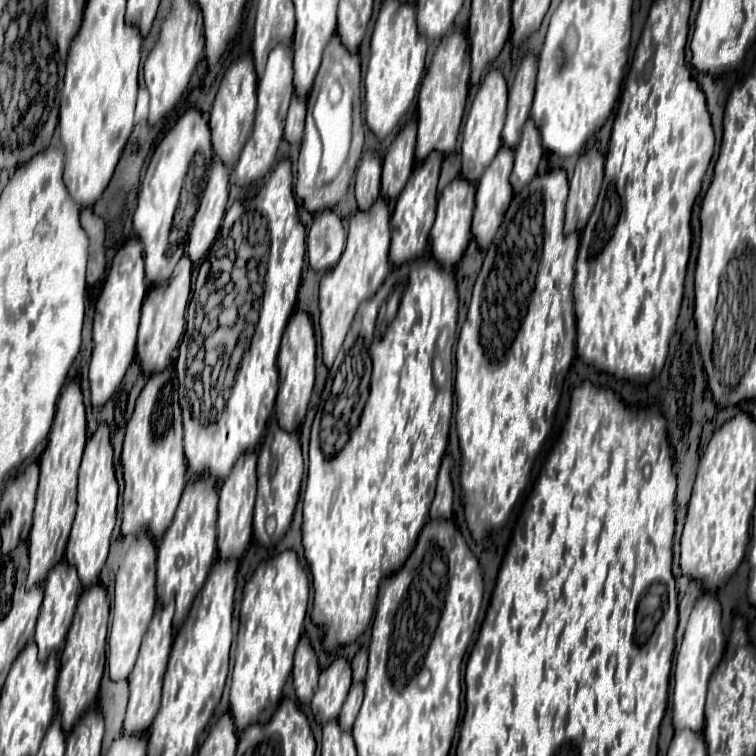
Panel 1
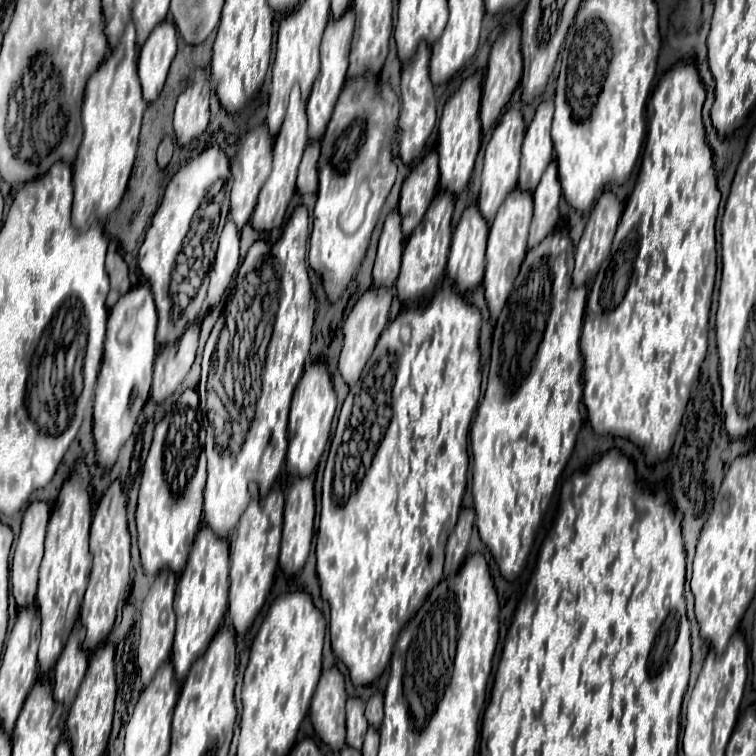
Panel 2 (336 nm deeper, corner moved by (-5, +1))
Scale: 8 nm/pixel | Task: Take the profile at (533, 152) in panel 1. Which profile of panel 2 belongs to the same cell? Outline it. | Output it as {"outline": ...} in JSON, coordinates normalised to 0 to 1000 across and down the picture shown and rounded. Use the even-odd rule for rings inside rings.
{"outline":[[[734,212],[726,214],[724,225],[718,228],[708,254],[705,254],[705,291],[700,304],[700,325],[710,325],[718,317],[718,310],[726,310],[739,294],[739,259],[742,243],[737,235],[737,217]]]}

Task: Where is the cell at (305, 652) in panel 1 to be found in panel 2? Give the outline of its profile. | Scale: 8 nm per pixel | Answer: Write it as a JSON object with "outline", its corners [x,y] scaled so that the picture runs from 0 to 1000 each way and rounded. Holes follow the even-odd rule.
{"outline":[[[443,881],[427,886],[411,923],[411,955],[422,976],[440,992],[456,984],[456,926],[454,892]]]}

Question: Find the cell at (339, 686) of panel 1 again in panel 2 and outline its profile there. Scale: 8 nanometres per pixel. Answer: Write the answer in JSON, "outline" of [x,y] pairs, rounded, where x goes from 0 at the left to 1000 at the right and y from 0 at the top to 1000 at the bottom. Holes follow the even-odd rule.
{"outline":[[[475,921],[459,923],[459,984],[478,992],[480,966],[485,966],[485,952],[480,947],[480,926]]]}

